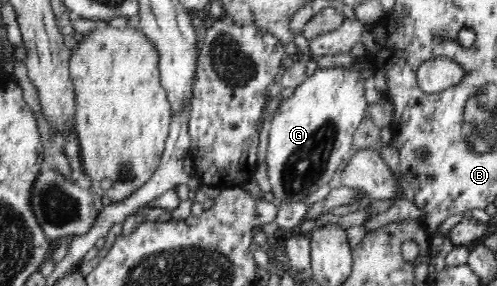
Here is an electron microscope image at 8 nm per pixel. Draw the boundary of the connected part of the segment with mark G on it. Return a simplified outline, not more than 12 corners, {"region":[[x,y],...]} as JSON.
{"region":[[353,67],[318,68],[271,119],[275,204],[336,181],[368,107]]}

